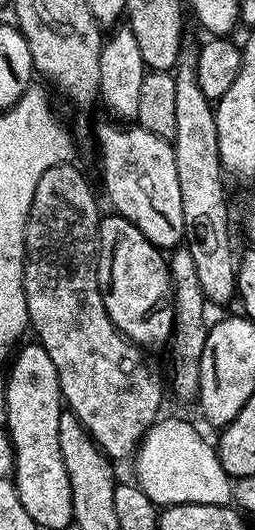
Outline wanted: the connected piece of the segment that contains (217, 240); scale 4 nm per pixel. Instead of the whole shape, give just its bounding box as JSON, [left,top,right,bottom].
[172,45,238,303]

